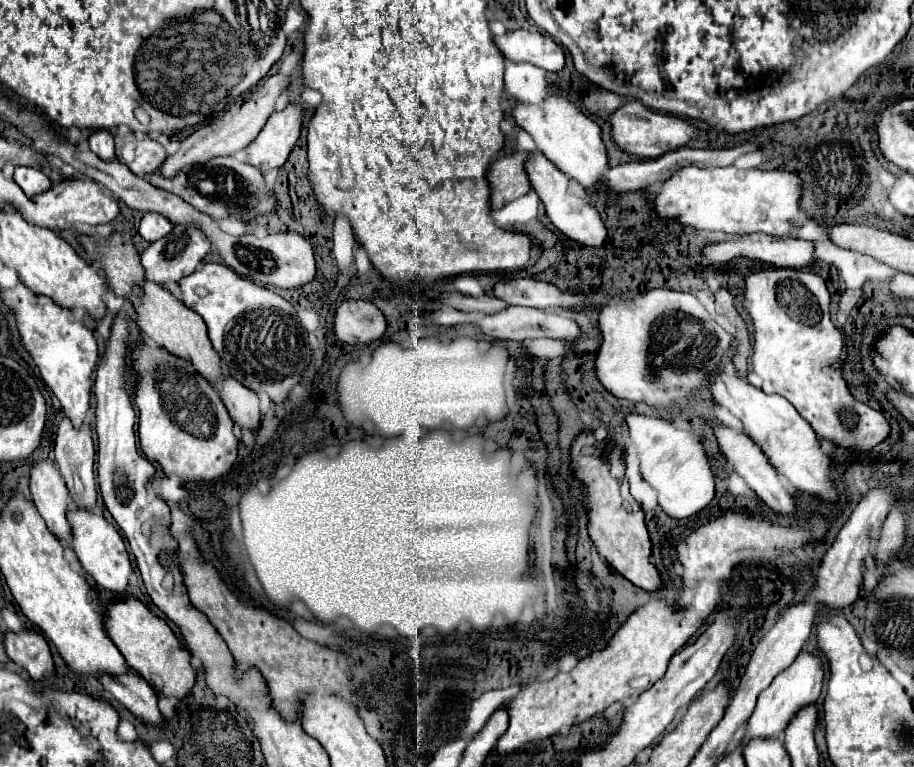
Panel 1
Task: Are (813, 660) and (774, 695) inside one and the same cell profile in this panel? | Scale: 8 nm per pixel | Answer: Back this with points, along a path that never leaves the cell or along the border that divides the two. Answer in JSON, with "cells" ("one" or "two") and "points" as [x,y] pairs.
{"cells":"one","points":[[796,681]]}

